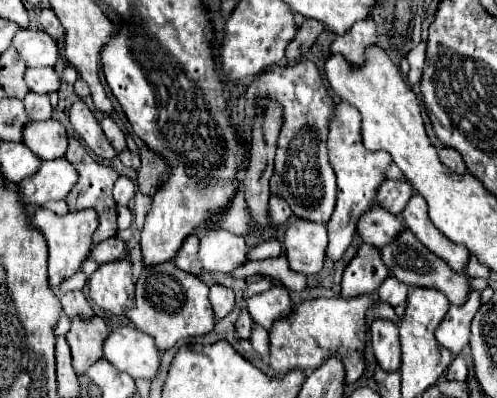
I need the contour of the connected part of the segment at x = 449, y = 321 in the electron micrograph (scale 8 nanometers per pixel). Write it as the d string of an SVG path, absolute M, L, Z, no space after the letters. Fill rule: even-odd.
M471 291L463 305L451 305L445 319L435 331L437 341L447 347L453 355L457 355L469 343L469 327L477 309L481 307L481 293Z

